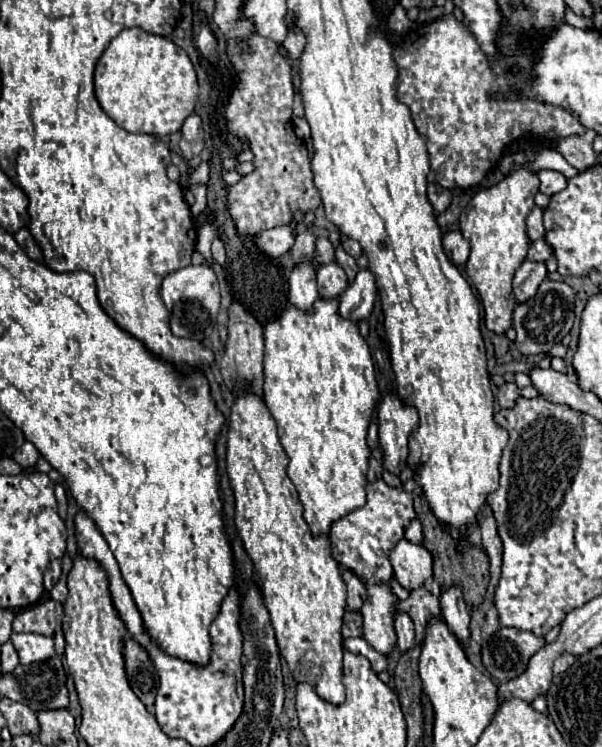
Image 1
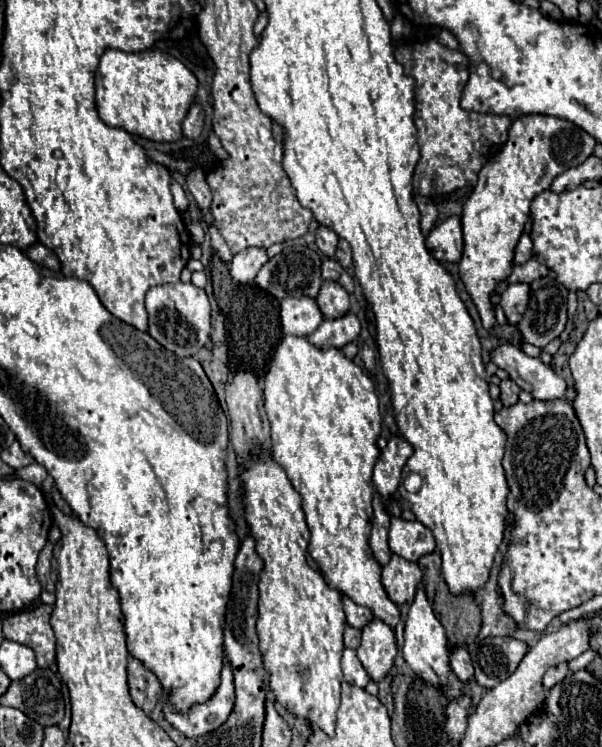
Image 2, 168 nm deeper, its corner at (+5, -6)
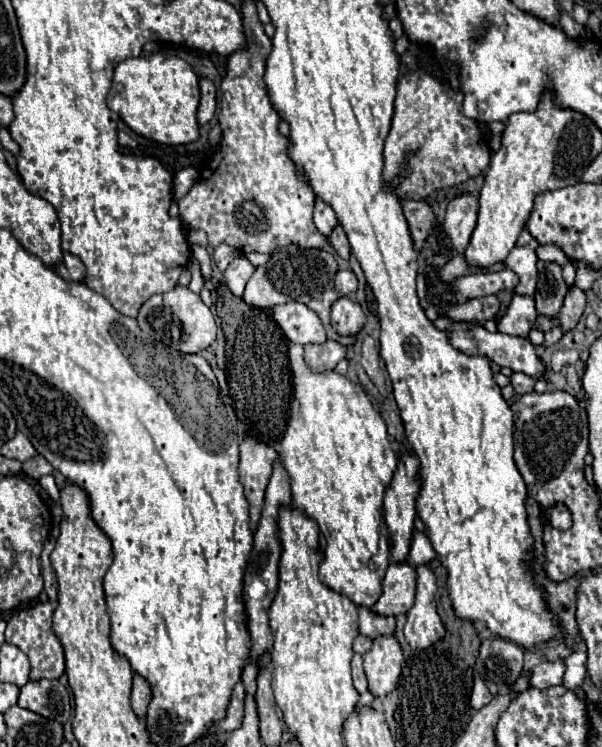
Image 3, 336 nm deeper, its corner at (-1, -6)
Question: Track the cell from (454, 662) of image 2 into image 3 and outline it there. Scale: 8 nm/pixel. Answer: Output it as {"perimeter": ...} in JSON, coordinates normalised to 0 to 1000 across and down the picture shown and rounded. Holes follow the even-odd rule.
{"perimeter":[[[787,908],[787,916],[784,916],[784,932],[781,932],[784,948],[797,950],[797,948],[807,945],[814,937],[817,937],[817,929],[814,929],[814,924],[807,921],[807,916],[801,913],[801,908]]]}

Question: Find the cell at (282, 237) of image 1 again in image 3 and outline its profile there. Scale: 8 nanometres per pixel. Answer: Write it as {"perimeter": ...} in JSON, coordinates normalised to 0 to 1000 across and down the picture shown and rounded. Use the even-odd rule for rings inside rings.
{"perimeter":[[[395,343],[382,351],[382,356],[372,364],[372,375],[379,380],[379,386],[385,388],[389,396],[402,396],[405,386],[409,386],[409,375],[415,375],[415,369],[422,367],[422,353],[409,345],[409,343]]]}

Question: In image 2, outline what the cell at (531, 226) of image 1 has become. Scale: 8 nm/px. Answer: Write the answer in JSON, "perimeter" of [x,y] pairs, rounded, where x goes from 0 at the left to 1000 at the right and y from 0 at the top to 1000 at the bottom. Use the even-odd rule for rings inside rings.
{"perimeter":[[[867,313],[857,335],[854,335],[854,353],[874,353],[884,345],[884,321],[877,313]]]}

